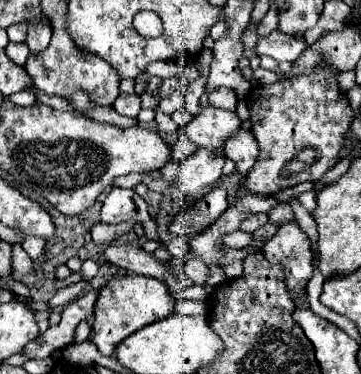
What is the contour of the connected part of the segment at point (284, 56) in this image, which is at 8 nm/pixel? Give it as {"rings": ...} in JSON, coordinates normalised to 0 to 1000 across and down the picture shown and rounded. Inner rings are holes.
{"rings":[[[759,80],[753,91],[742,91],[731,102],[715,102],[715,112],[709,112],[715,150],[748,150],[770,166],[814,166],[837,144],[842,128],[848,128],[842,107],[781,91],[770,80]]]}

